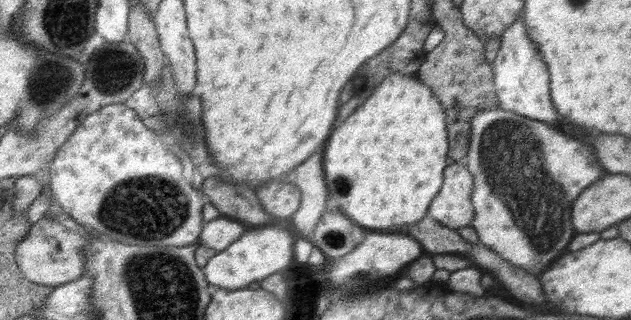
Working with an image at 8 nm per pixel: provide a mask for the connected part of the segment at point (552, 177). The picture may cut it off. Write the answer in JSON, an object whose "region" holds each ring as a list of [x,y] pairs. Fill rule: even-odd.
{"region":[[[481,109],[472,119],[471,141],[466,159],[473,176],[471,201],[475,210],[470,225],[477,232],[479,242],[491,248],[501,259],[538,276],[555,258],[566,252],[576,235],[570,218],[578,195],[605,174],[593,149],[561,130],[539,120],[499,109]]]}

